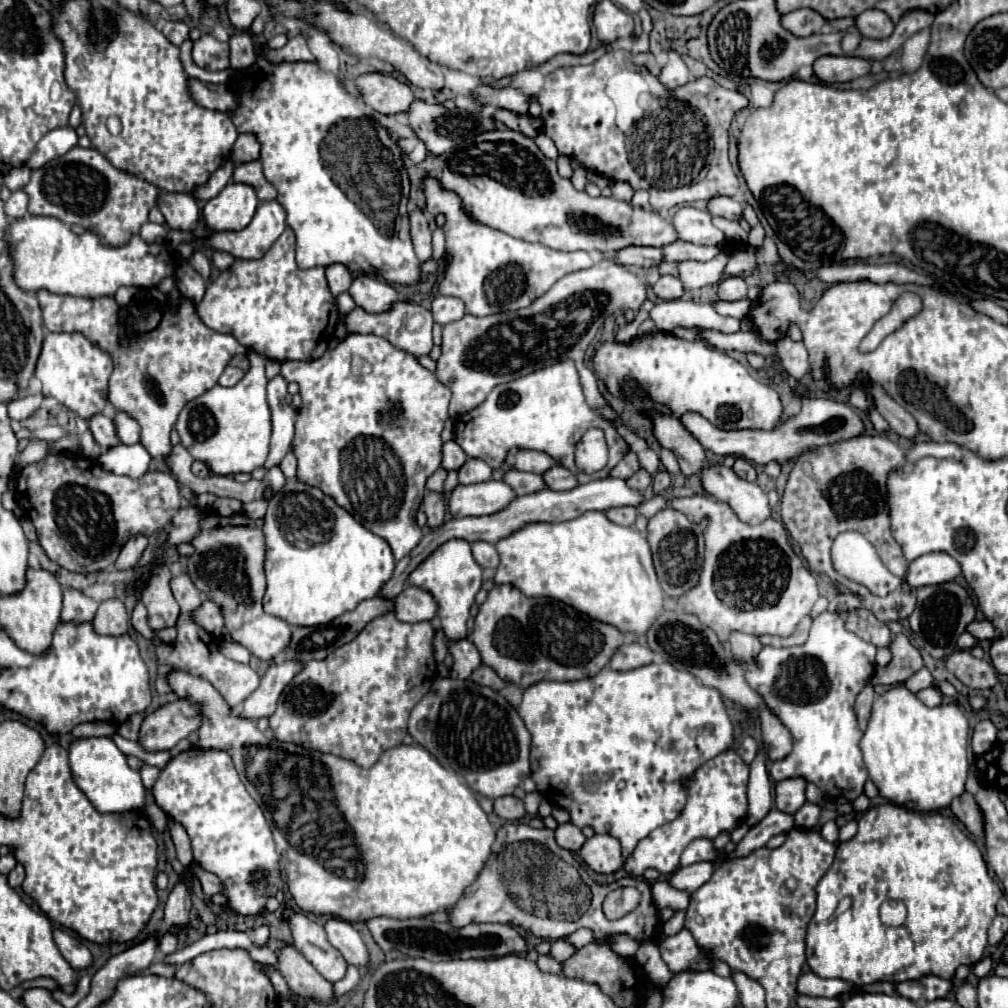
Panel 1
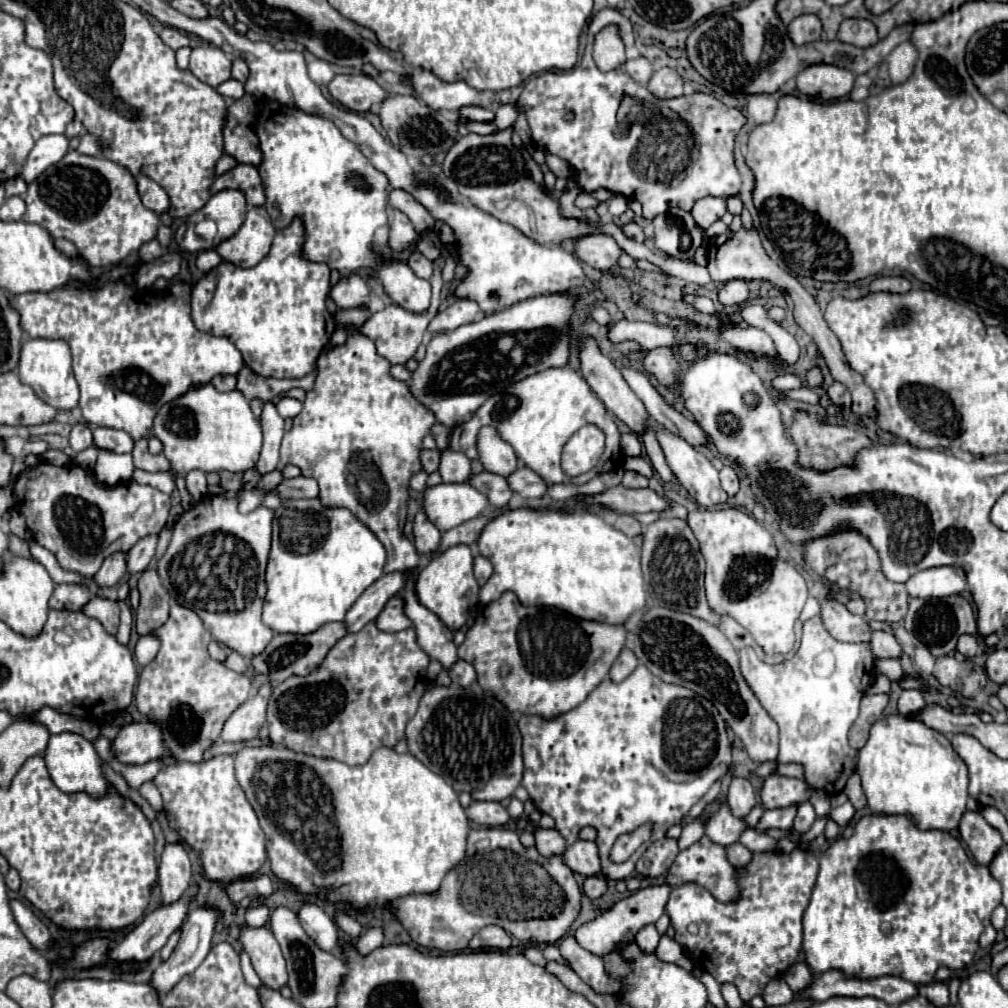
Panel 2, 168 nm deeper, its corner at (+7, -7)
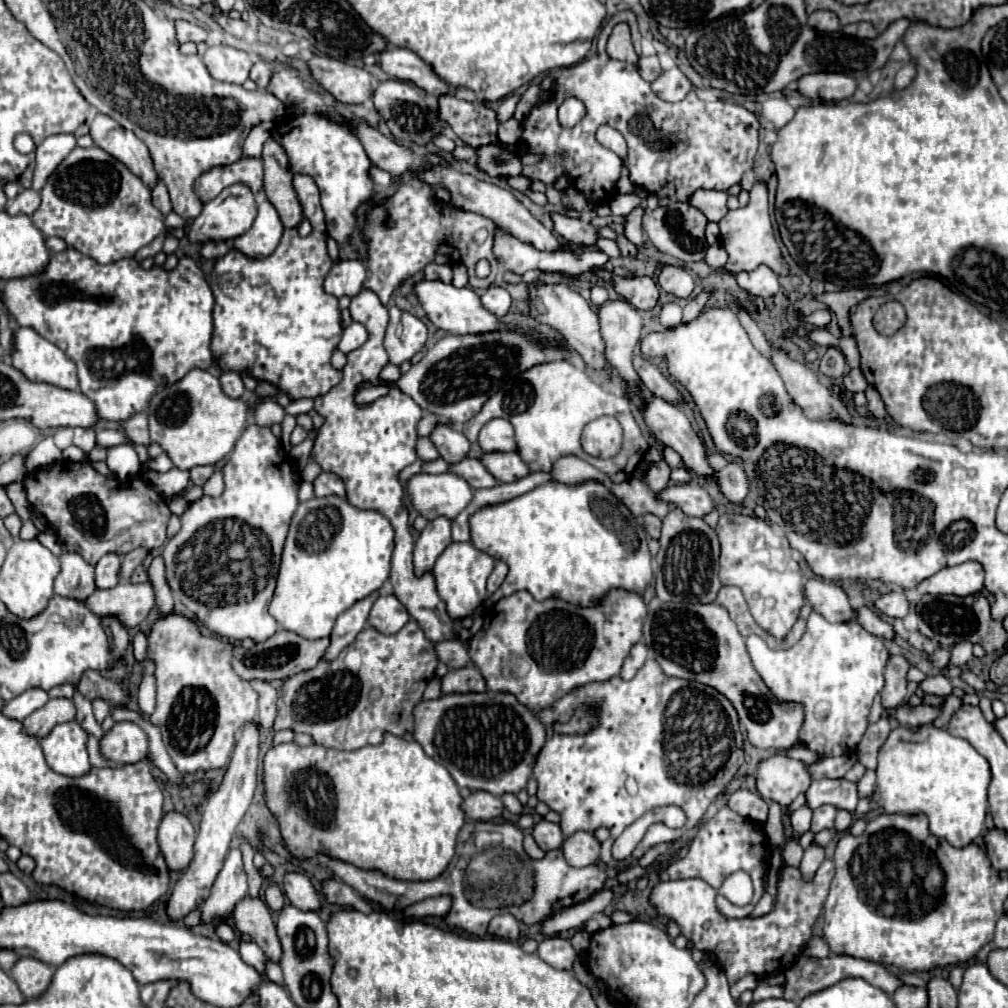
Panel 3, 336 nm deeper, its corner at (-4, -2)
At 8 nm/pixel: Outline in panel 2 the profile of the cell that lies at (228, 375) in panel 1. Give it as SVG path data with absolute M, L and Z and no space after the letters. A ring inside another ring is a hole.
M217 375L211 379L211 385L217 389L217 391L235 391L235 385L237 385L237 377L235 375Z

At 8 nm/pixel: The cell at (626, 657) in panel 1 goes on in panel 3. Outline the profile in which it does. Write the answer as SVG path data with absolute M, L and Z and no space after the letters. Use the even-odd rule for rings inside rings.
M638 642L638 644L630 650L628 658L624 660L624 666L622 666L622 670L620 670L620 676L622 676L624 680L632 680L632 678L636 676L636 672L642 668L642 664L646 662L646 658L648 658L648 650L646 650L646 646L644 646L642 642Z

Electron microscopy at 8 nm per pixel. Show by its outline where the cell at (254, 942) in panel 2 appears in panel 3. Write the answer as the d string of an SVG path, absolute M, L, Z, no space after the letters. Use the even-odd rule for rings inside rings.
M246 896L240 900L232 912L236 930L240 934L248 934L252 942L256 942L266 958L274 964L280 962L282 958L282 942L278 942L278 932L276 924L270 916L270 908L262 898L250 898Z

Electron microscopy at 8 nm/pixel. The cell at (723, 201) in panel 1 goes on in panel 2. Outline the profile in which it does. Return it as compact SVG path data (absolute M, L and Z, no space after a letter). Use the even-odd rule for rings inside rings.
M701 197L695 201L691 215L695 219L695 223L703 229L709 229L717 219L723 217L723 213L727 211L725 207L725 199L717 199L717 197Z

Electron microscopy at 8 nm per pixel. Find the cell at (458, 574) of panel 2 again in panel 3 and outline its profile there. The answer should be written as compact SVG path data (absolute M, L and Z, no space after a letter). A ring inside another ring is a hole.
M452 542L436 560L432 574L436 578L438 596L446 602L446 610L452 618L464 618L472 614L486 598L486 578L494 568L494 558L478 550L472 542Z

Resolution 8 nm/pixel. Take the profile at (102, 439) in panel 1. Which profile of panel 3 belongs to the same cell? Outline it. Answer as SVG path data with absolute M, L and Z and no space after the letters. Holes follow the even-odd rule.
M74 428L74 446L82 448L86 454L96 446L96 434L94 428Z

